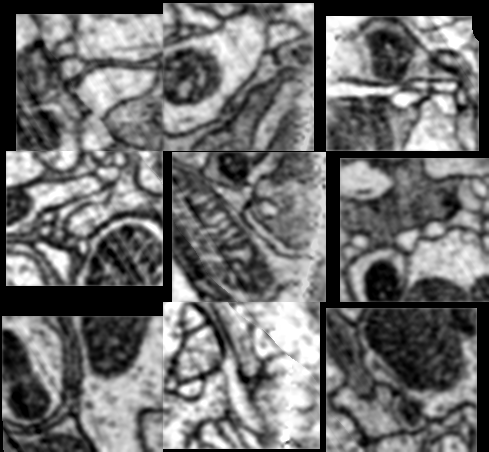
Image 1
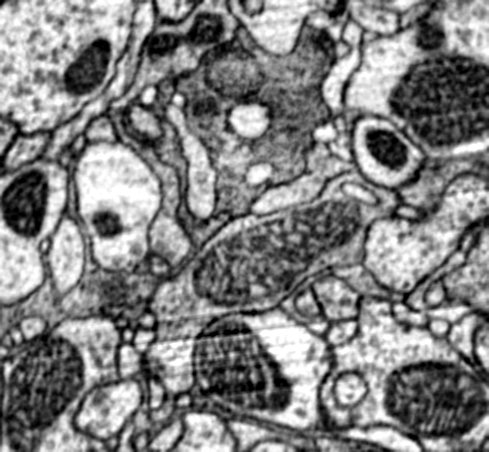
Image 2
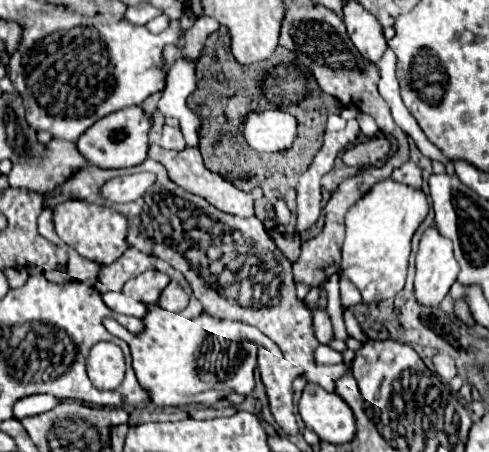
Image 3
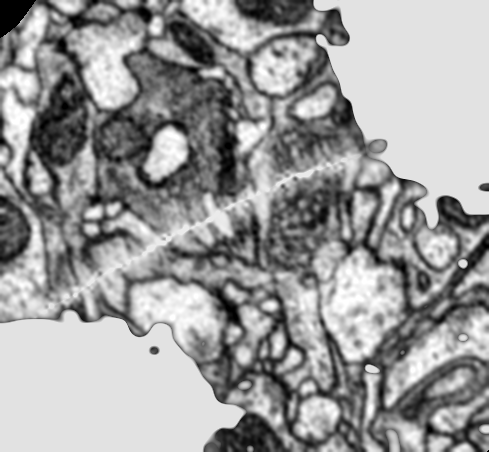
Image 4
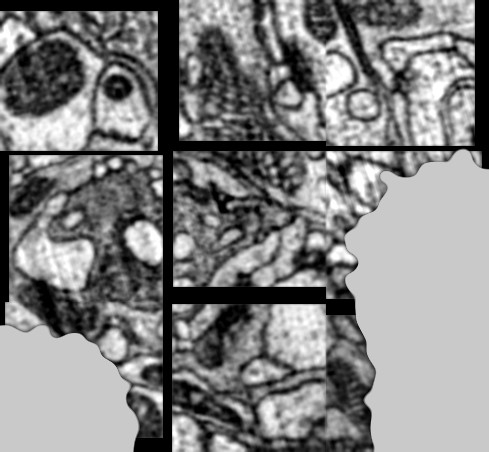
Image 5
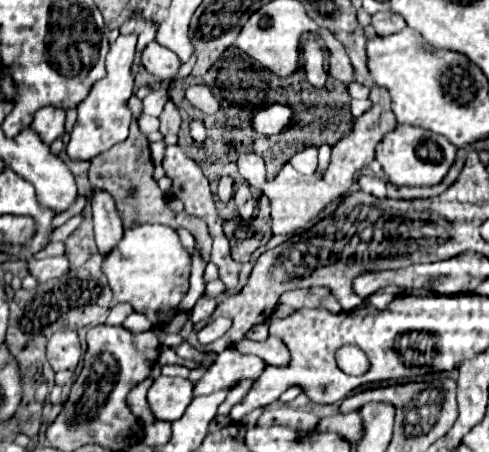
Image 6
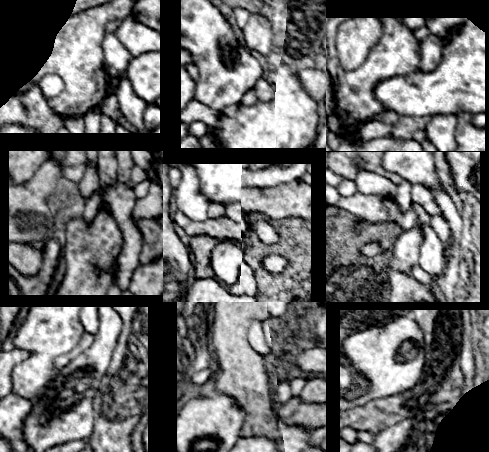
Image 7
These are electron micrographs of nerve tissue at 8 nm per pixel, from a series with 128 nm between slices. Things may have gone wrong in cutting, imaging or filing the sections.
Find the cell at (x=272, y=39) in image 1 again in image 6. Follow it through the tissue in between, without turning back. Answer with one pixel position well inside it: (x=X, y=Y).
(x=108, y=226)

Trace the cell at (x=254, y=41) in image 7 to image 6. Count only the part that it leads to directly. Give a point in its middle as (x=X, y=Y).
(x=64, y=351)

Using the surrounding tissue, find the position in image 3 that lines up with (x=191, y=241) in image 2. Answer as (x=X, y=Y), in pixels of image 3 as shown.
(x=307, y=256)

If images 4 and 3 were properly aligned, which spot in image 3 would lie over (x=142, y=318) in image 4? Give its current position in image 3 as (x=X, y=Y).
(x=402, y=224)

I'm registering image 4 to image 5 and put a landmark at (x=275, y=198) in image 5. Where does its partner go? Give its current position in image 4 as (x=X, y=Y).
(x=274, y=235)

